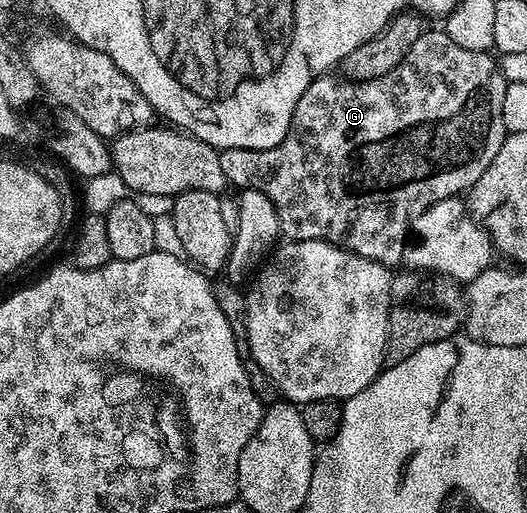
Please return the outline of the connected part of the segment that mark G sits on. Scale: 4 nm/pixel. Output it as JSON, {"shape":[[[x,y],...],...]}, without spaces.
{"shape":[[[425,30],[417,42],[413,42],[413,50],[405,54],[405,58],[389,74],[381,74],[381,78],[372,80],[348,80],[339,74],[324,74],[319,76],[301,94],[301,102],[297,102],[297,110],[293,110],[291,131],[275,148],[265,150],[249,150],[248,148],[224,148],[219,153],[221,170],[228,185],[235,184],[239,190],[251,189],[265,194],[276,208],[279,219],[280,233],[288,241],[293,240],[324,240],[336,244],[339,248],[349,250],[361,258],[376,260],[378,264],[397,266],[403,264],[403,251],[407,245],[407,237],[411,235],[411,223],[416,220],[429,206],[441,202],[450,196],[459,196],[468,189],[463,180],[477,182],[481,174],[497,158],[497,150],[501,150],[503,139],[509,135],[505,122],[501,118],[501,105],[505,98],[508,82],[503,76],[500,61],[491,52],[465,50],[449,38],[446,31],[431,32]]]}

